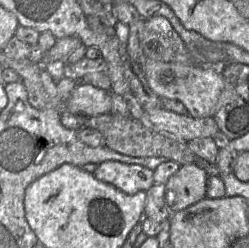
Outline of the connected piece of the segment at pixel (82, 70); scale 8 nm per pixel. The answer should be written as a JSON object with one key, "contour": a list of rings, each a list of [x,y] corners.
{"contour":[[[84,57],[74,64],[65,64],[64,77],[73,80],[76,85],[92,85],[111,91],[109,70],[103,57],[97,59]]]}

